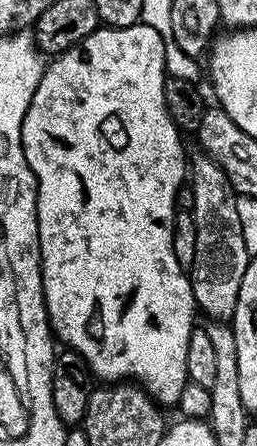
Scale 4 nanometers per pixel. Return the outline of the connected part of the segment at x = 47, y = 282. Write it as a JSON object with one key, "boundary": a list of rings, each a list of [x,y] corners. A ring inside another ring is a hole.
{"boundary":[[[137,22],[129,28],[117,28],[110,26],[100,26],[99,30],[89,33],[89,37],[85,37],[82,43],[75,47],[71,47],[67,51],[54,56],[44,66],[43,76],[37,85],[37,89],[33,93],[33,101],[29,101],[29,109],[23,118],[23,128],[21,129],[21,137],[23,138],[23,152],[25,153],[25,161],[29,161],[29,169],[33,169],[35,174],[35,184],[37,185],[37,221],[39,222],[39,264],[43,267],[43,296],[45,297],[45,305],[47,306],[47,317],[51,320],[51,330],[58,342],[64,348],[76,351],[82,357],[92,376],[99,381],[119,381],[126,377],[128,380],[134,381],[138,386],[142,387],[156,403],[160,405],[178,404],[179,398],[182,395],[182,390],[185,389],[189,382],[187,378],[187,370],[185,369],[185,353],[189,350],[189,337],[191,330],[197,326],[197,308],[195,305],[195,298],[193,297],[193,289],[191,288],[191,281],[188,272],[177,261],[177,253],[173,253],[173,225],[175,224],[175,198],[180,186],[185,183],[189,175],[189,159],[185,154],[183,155],[183,143],[181,132],[170,117],[167,111],[166,98],[163,96],[163,84],[165,80],[165,72],[167,66],[165,65],[165,45],[161,33],[157,33],[157,29],[153,29],[143,22]]]}

